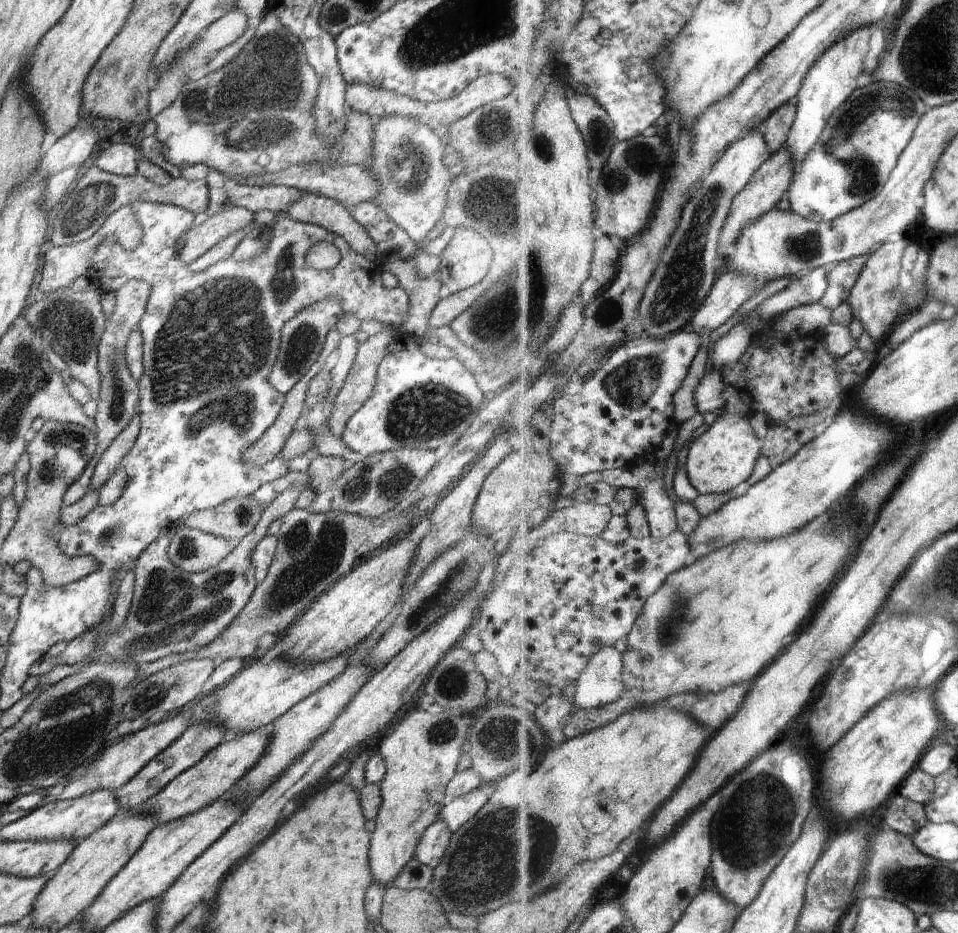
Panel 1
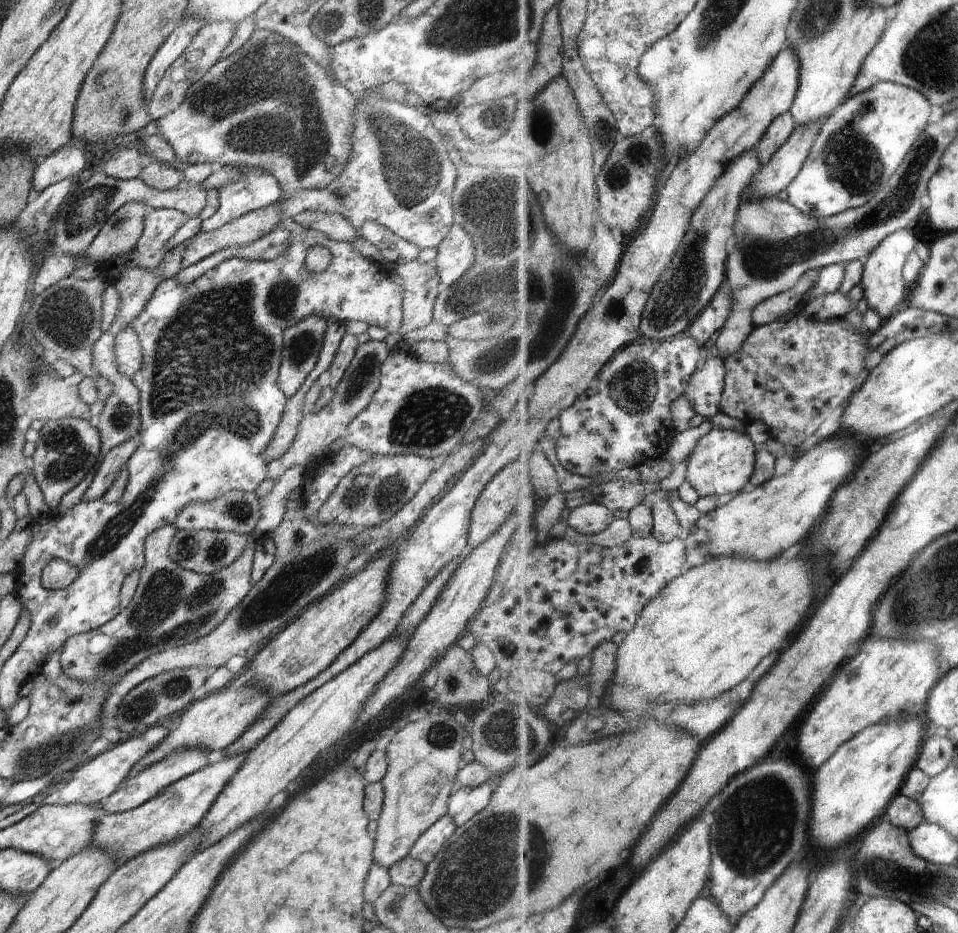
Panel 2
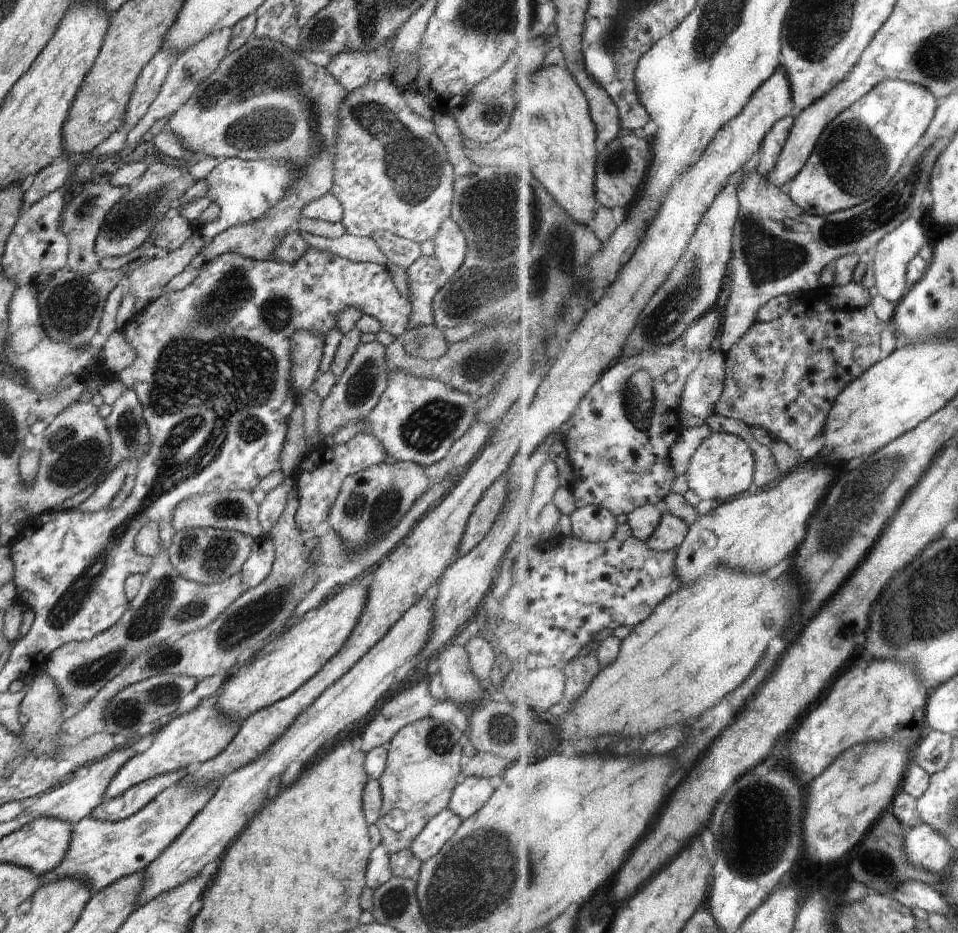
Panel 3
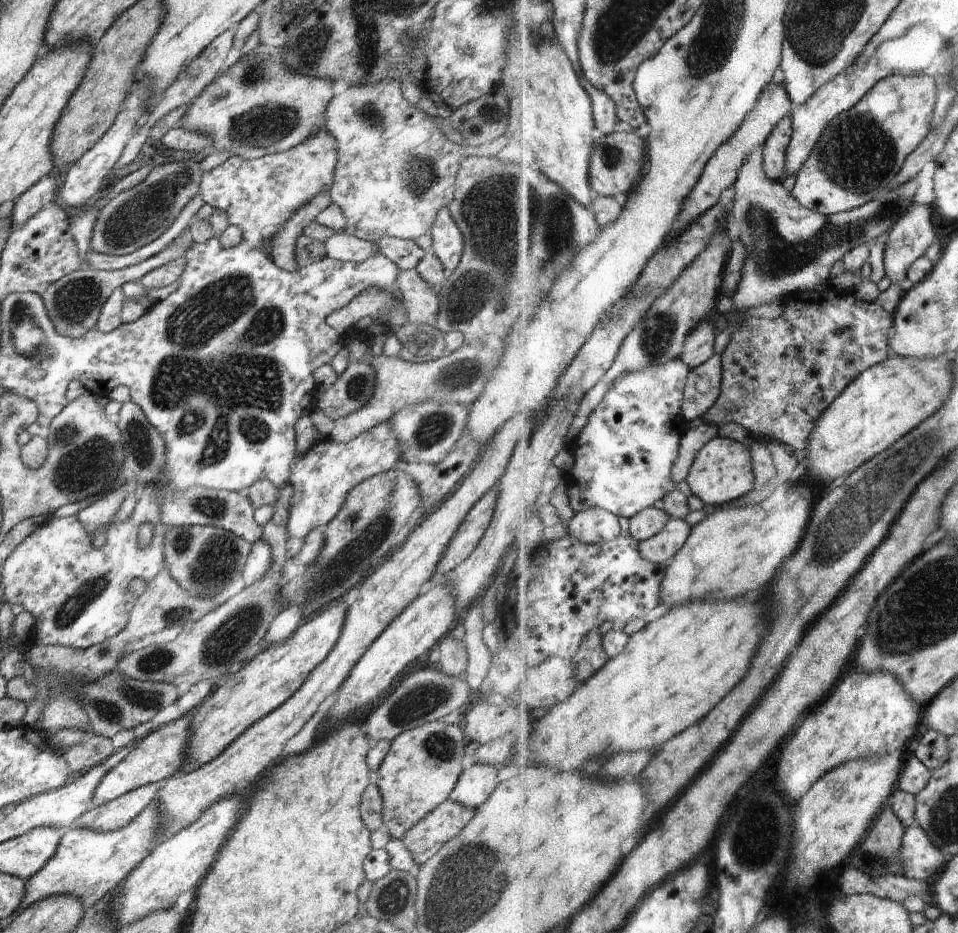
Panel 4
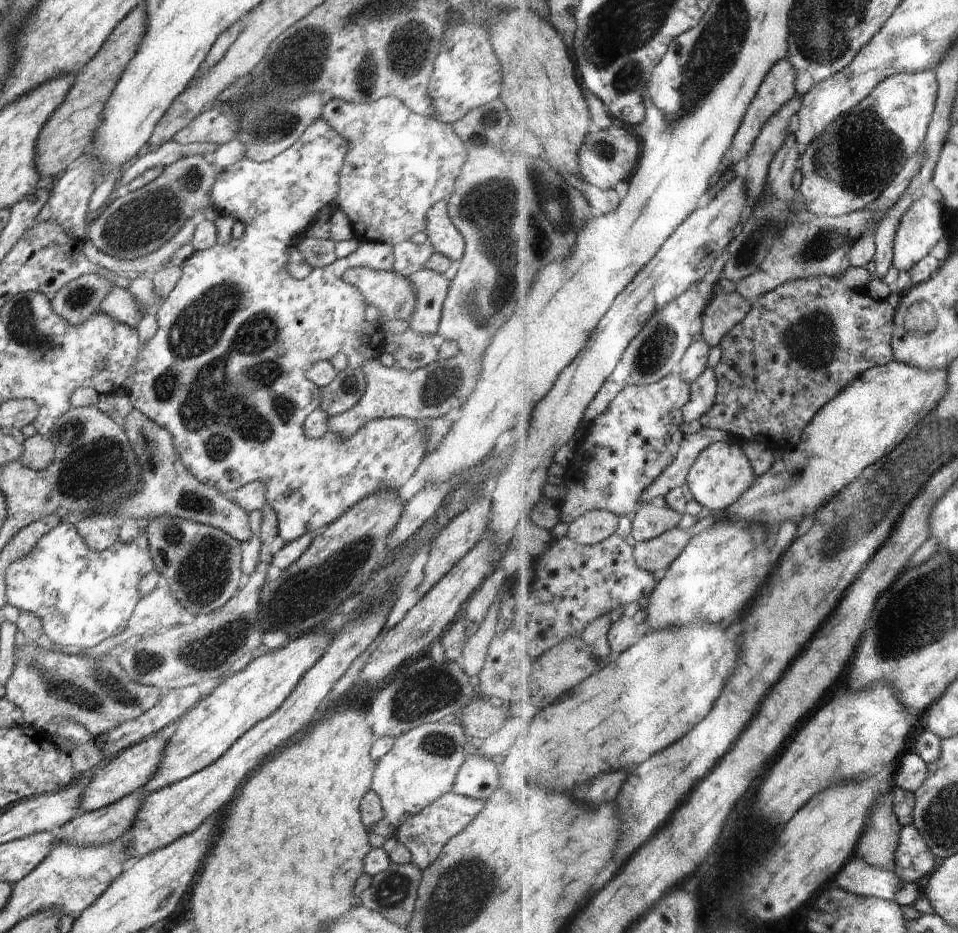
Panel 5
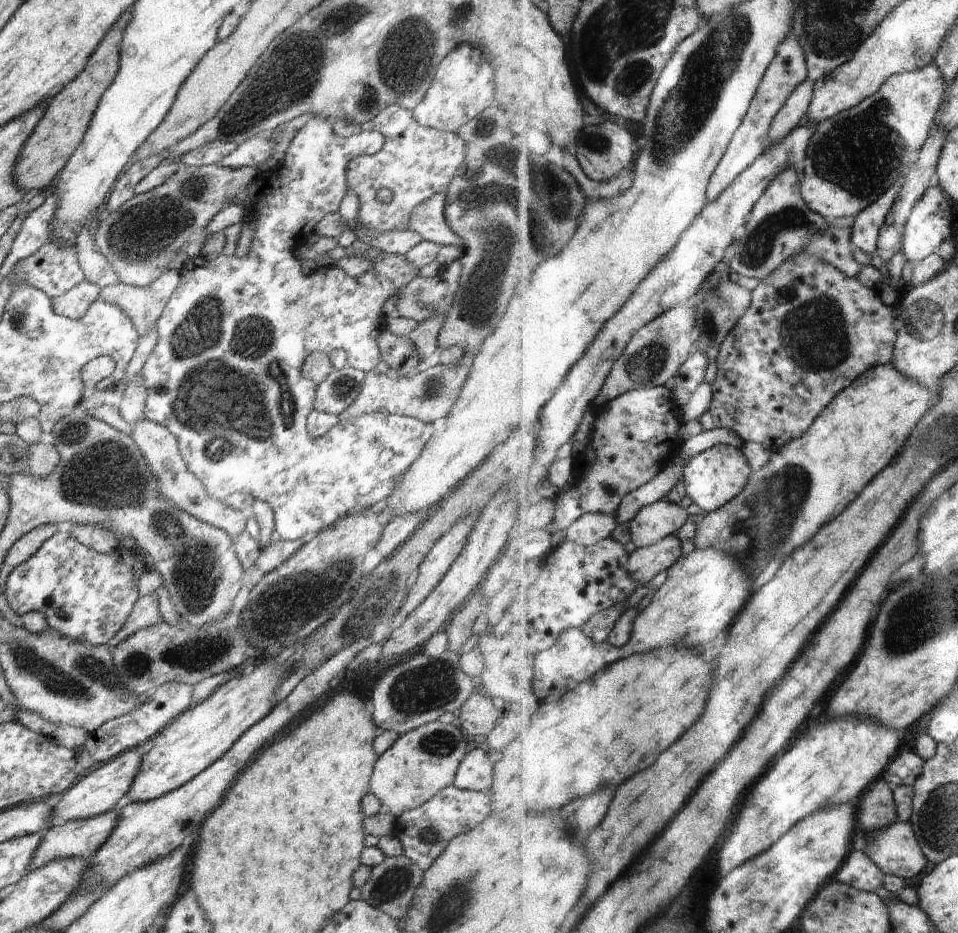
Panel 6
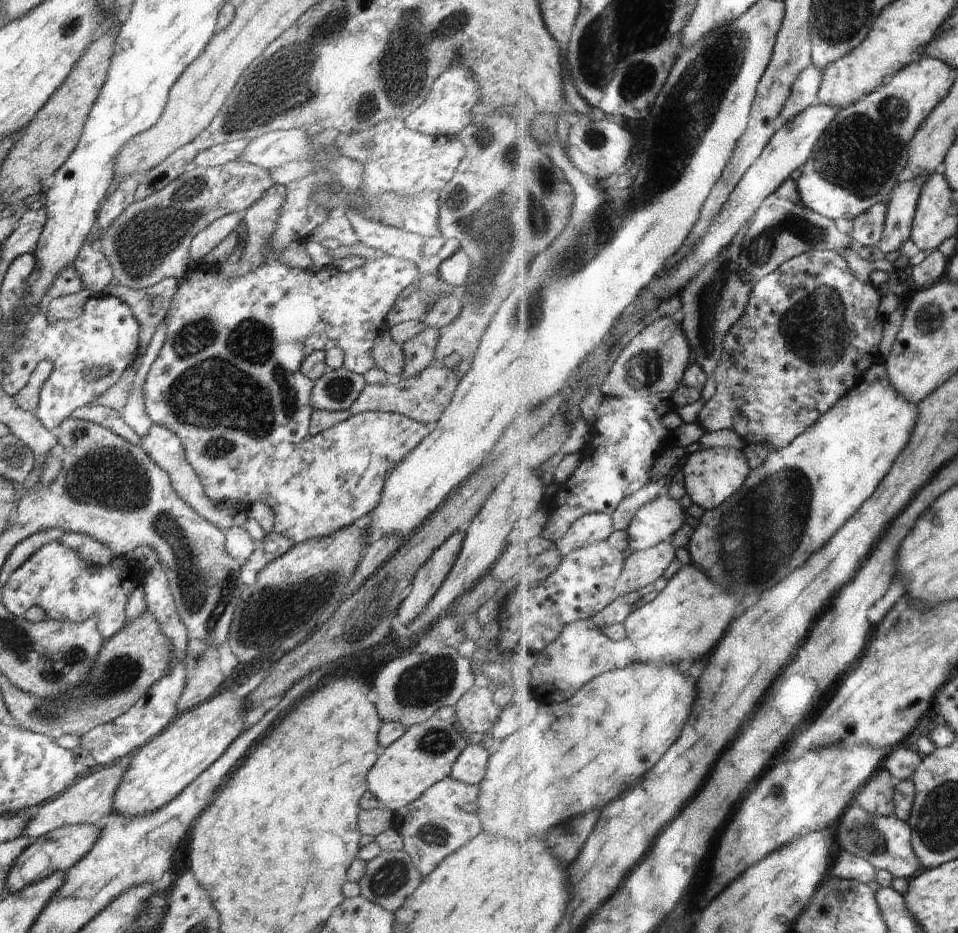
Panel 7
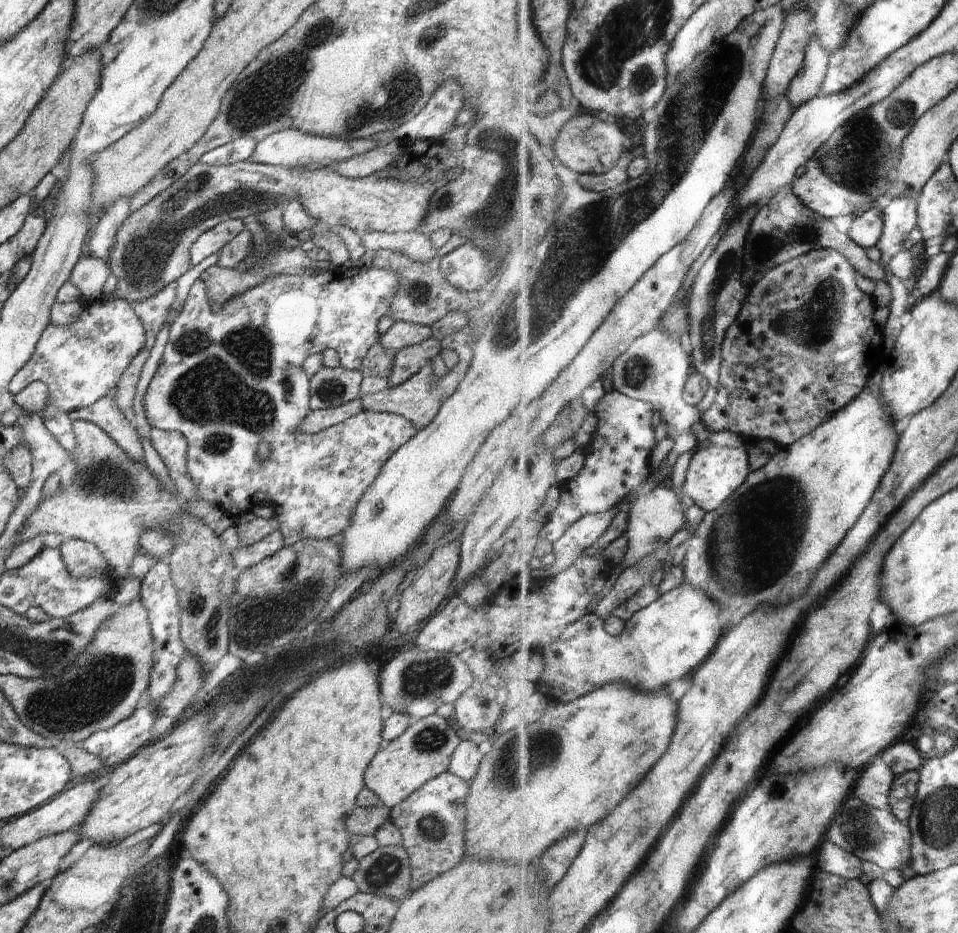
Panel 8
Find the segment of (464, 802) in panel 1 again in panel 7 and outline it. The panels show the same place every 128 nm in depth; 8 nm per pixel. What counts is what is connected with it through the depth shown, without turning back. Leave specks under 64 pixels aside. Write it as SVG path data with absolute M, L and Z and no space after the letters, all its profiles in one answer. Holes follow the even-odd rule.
M489 743L467 745L460 751L451 768L451 777L467 785L476 785L486 774L486 764L491 753Z

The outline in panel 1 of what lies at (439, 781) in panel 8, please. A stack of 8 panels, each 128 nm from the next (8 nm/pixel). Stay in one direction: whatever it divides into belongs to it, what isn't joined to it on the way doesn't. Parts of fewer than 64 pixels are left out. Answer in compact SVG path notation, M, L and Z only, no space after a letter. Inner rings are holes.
M438 818L420 837L415 848L414 857L416 860L430 868L437 867L440 864L440 859L444 856L444 851L448 848L451 834L452 832L446 823Z

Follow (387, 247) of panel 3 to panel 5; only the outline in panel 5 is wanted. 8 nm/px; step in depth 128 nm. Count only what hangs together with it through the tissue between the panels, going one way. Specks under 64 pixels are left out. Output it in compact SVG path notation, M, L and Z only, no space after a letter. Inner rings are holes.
M404 241L392 246L394 257L392 270L403 277L409 277L424 269L430 257L436 252L430 242L417 245L412 241Z

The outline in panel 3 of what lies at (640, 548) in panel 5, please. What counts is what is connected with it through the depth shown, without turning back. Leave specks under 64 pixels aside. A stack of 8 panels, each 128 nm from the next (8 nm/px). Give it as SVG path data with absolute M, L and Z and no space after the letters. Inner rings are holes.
M666 510L661 525L647 544L657 551L678 551L683 546L690 530L691 525L687 521Z

